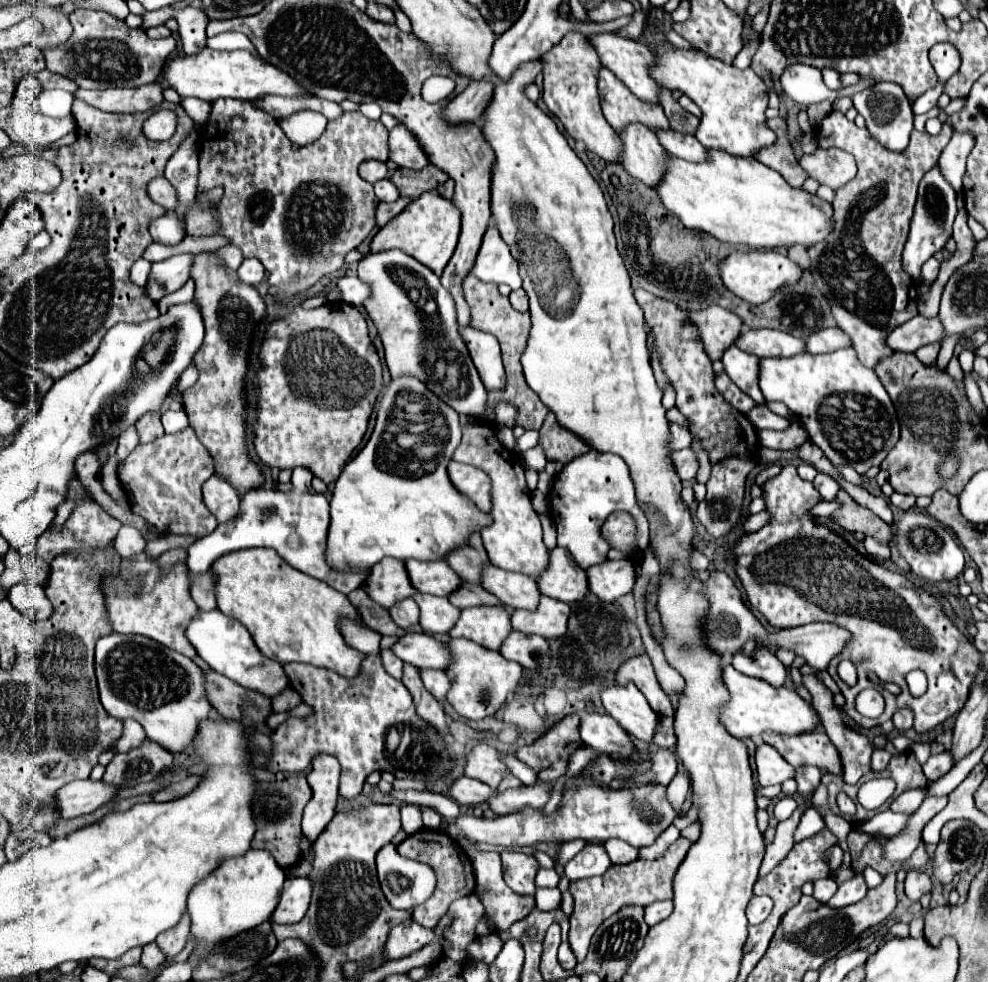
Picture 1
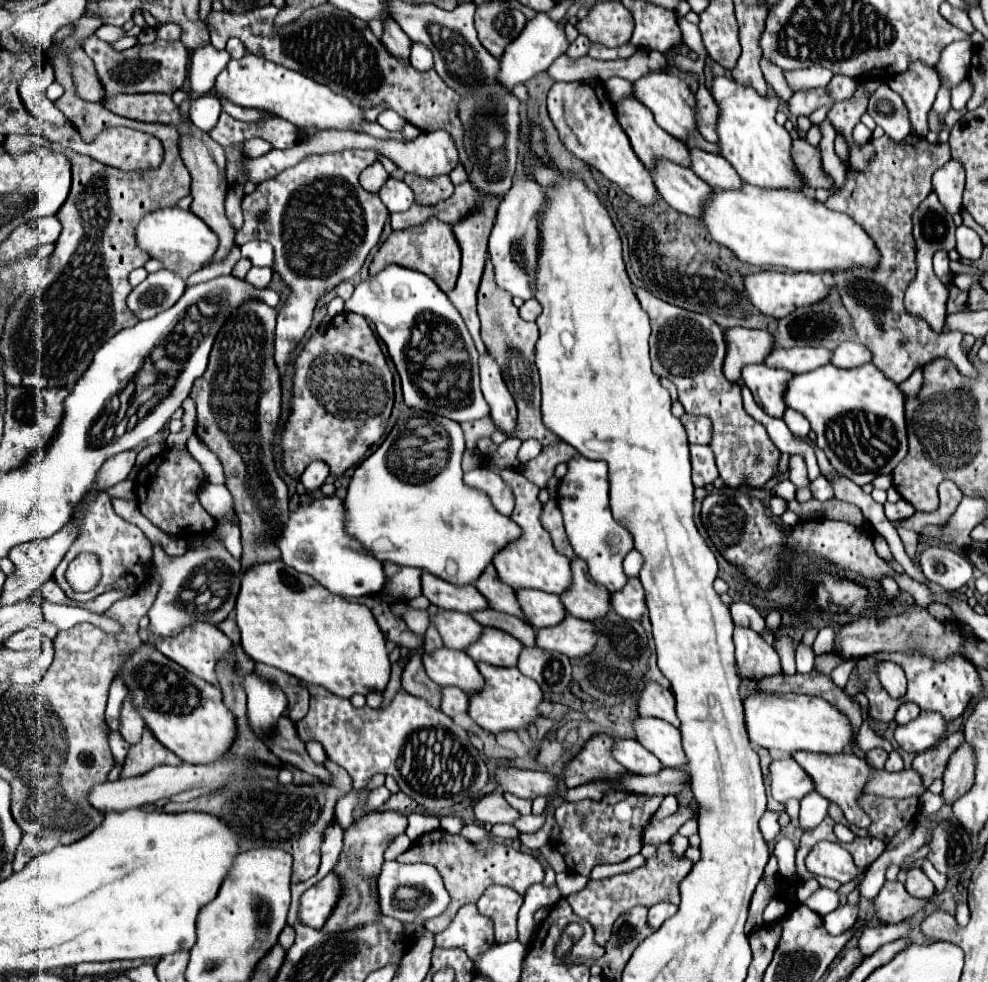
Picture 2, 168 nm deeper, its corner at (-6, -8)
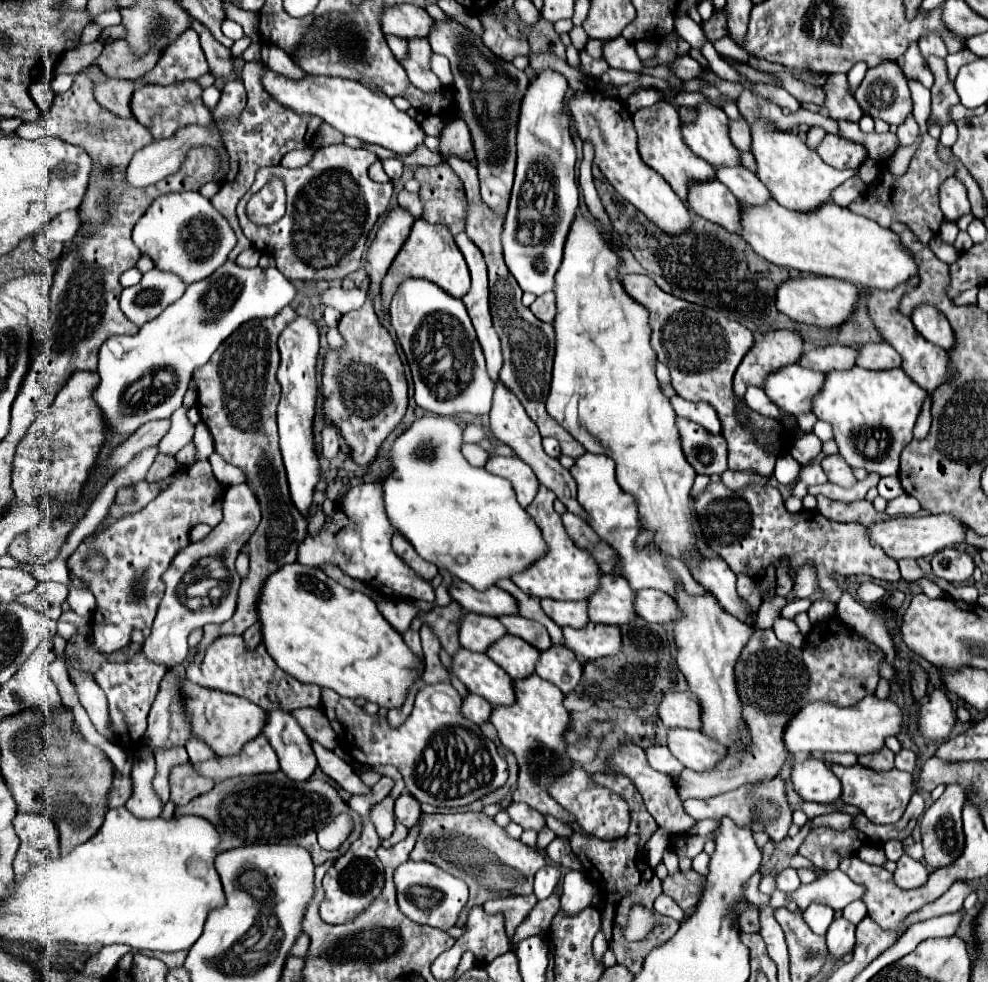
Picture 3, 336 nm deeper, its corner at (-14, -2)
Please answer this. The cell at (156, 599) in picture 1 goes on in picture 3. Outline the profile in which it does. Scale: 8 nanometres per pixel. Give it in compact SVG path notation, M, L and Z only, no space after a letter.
M221 636L217 638L205 654L195 656L195 660L187 668L187 678L191 678L193 684L205 686L211 690L235 694L241 698L251 700L253 704L261 706L263 710L275 710L281 708L285 712L293 712L297 708L305 706L317 706L321 702L321 688L315 684L303 684L283 672L273 658L267 654L265 646L259 644L255 650L247 650L241 636Z

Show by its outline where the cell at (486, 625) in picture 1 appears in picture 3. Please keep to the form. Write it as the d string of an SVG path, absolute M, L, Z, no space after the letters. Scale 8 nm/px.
M507 634L487 650L487 656L495 660L495 664L499 664L513 680L523 680L535 672L539 650L525 640Z

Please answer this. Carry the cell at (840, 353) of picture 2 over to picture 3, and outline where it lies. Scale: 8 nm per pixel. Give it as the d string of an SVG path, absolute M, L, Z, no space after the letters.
M879 342L879 344L867 344L859 350L857 366L867 370L891 370L901 368L901 356L893 350L891 344Z

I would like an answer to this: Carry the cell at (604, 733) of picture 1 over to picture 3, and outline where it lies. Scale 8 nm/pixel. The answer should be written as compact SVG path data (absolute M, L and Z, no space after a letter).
M651 746L651 750L647 750L647 760L655 770L665 774L679 774L683 770L683 764L677 762L667 746Z

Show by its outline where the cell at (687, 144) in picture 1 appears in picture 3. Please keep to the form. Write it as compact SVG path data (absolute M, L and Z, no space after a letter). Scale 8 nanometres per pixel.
M735 166L735 168L715 168L715 170L717 170L717 180L727 184L727 188L735 194L739 202L749 206L763 206L765 202L769 202L771 198L769 190L747 168Z

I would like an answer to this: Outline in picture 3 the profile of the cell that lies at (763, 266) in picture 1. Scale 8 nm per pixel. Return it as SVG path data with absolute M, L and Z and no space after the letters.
M801 276L791 282L783 282L777 294L777 310L787 314L795 322L813 324L819 328L837 328L843 326L855 312L859 302L859 290L851 282L823 276Z

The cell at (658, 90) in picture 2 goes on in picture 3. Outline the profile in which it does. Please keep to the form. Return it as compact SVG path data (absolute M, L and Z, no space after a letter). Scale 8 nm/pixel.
M711 104L697 106L697 122L683 124L685 144L711 166L741 166L741 152L729 138L729 120L723 110Z

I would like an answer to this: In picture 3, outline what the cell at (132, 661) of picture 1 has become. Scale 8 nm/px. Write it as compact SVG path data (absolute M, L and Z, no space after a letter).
M189 680L183 682L183 702L191 710L191 732L199 734L217 752L217 756L239 754L249 740L263 732L263 724L267 722L267 712L257 704L219 690L193 686Z

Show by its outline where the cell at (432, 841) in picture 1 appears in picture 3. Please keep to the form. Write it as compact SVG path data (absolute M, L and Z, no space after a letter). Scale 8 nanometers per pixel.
M483 812L423 814L419 826L419 836L409 858L431 862L465 880L469 886L469 902L459 914L459 926L467 922L467 914L473 906L495 900L505 894L505 890L507 894L531 894L535 872L547 864L541 852L525 846L521 840L513 840L501 826L495 824L493 816Z

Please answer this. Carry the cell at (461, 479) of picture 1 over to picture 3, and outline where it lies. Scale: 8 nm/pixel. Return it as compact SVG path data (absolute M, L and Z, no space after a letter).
M495 456L485 464L485 468L491 474L507 478L513 484L513 488L517 492L517 500L523 508L527 508L533 502L533 498L537 496L539 480L537 480L535 472L517 456Z

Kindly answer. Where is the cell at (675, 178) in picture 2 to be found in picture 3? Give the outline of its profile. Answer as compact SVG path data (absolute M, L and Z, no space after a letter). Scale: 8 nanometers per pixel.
M719 180L693 184L689 190L687 206L693 214L723 226L731 234L739 234L743 230L739 200Z

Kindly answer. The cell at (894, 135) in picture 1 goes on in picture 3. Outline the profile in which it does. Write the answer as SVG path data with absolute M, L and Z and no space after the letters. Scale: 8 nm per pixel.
M887 60L881 62L875 68L869 68L863 82L857 86L853 98L857 100L857 104L861 106L861 110L871 116L871 118L881 118L891 126L899 126L907 114L913 110L913 102L911 102L911 92L907 86L907 78L903 74L903 70L899 68L897 62Z

